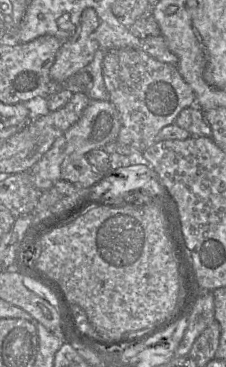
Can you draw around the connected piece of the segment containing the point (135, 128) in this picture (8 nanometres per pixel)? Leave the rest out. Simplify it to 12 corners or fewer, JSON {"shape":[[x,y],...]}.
{"shape":[[108,50],[116,141],[141,152],[196,96],[178,65]]}

